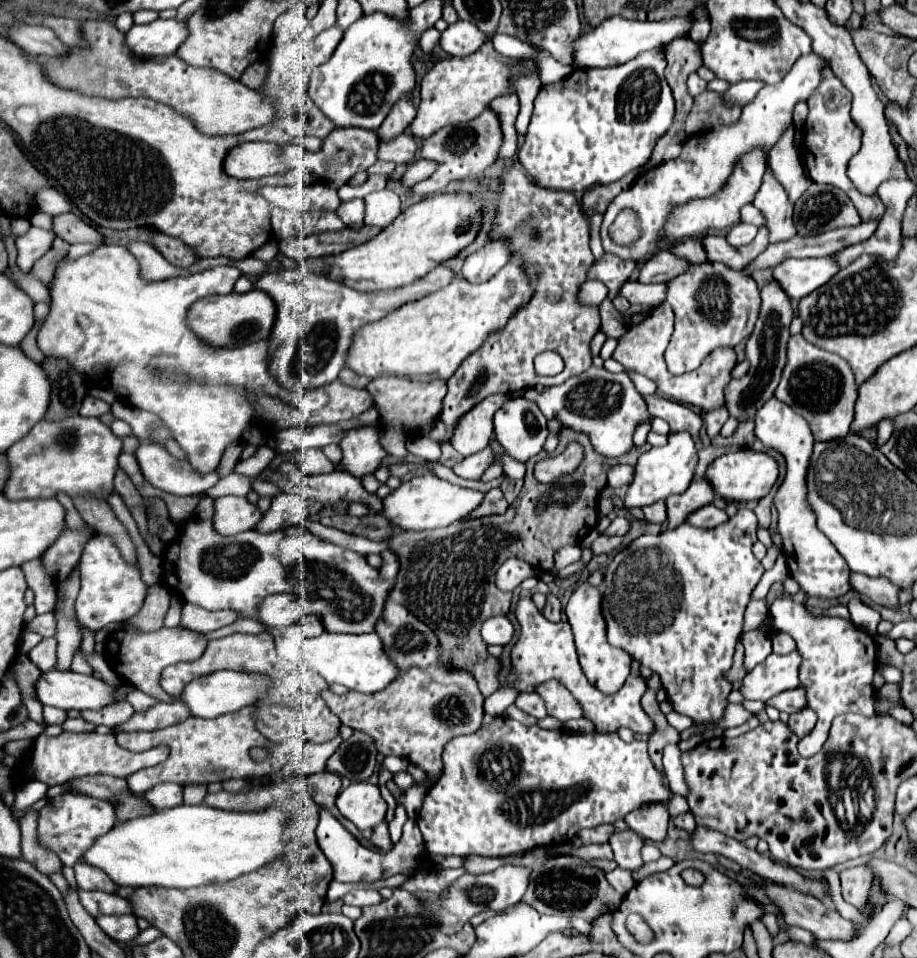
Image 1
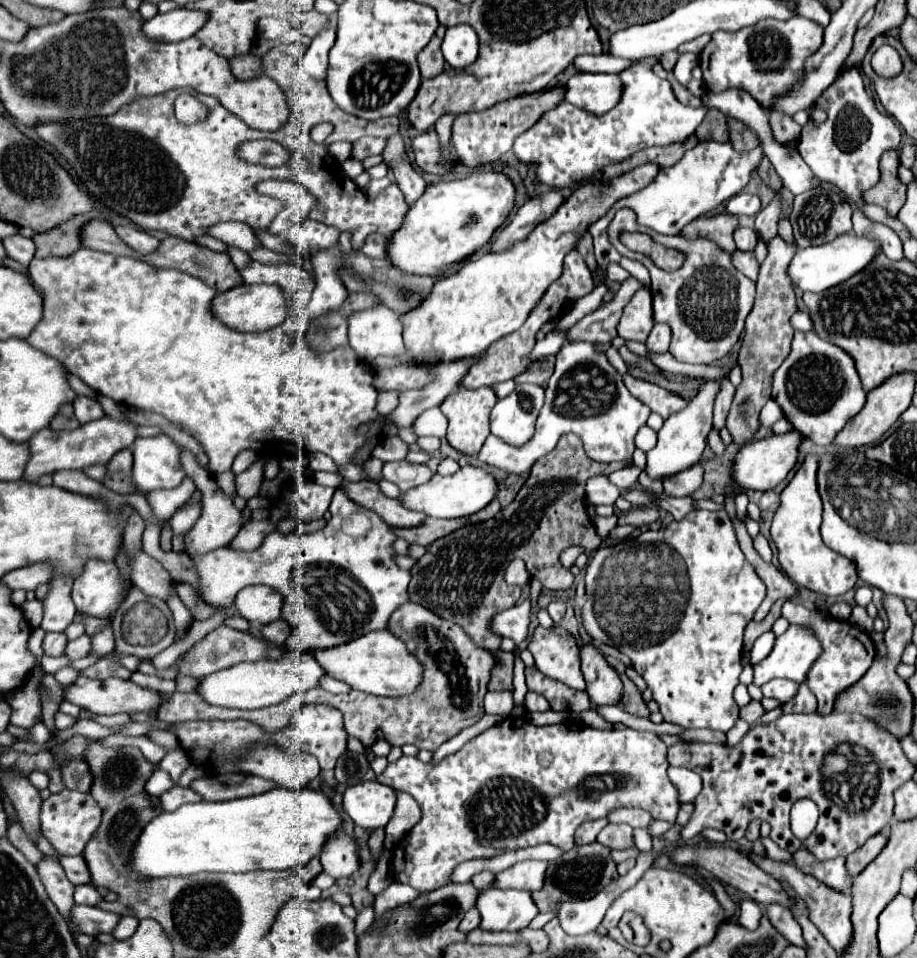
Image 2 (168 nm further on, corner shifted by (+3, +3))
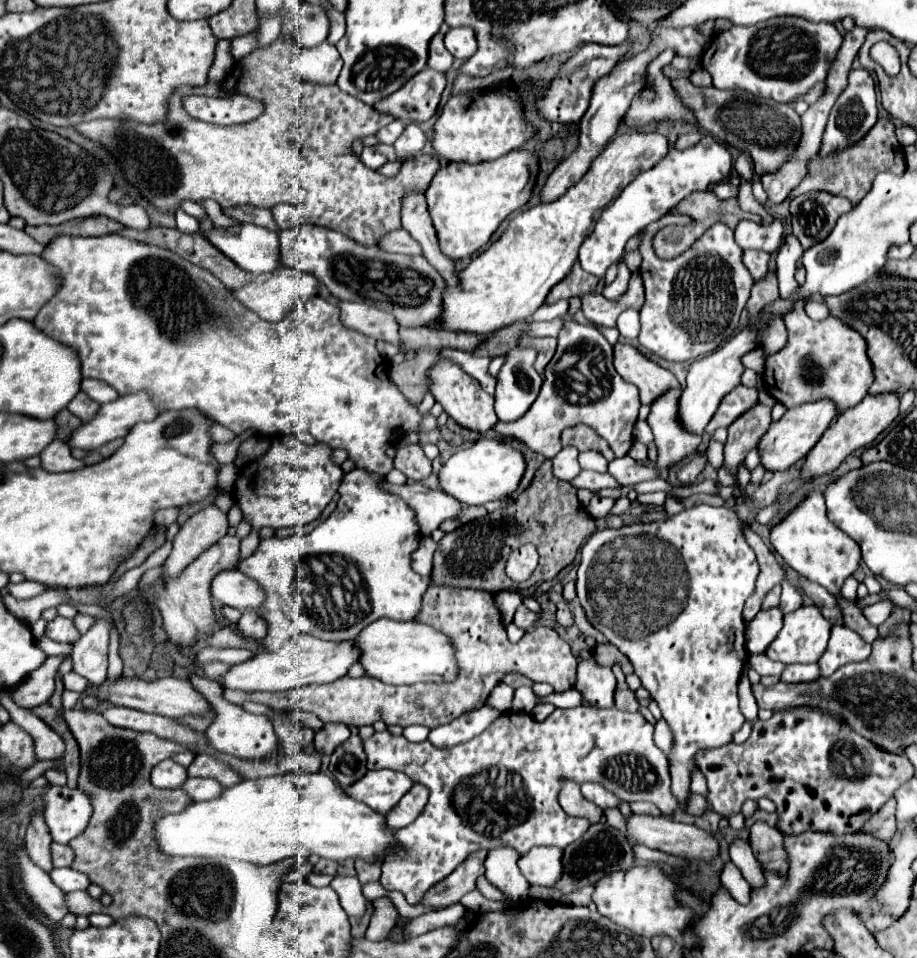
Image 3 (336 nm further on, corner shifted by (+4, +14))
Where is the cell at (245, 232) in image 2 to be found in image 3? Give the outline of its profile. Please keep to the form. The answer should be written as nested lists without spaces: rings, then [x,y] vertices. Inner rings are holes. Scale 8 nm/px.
[[[184,200],[184,202],[180,202],[180,208],[182,208],[186,214],[190,214],[190,216],[194,216],[194,218],[198,218],[198,220],[206,216],[204,208],[202,208],[200,204],[192,202],[192,200]]]

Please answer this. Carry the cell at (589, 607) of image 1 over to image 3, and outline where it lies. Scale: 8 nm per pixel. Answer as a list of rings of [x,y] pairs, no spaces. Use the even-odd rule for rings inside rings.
[[[594,658],[580,660],[578,664],[578,680],[574,686],[588,704],[596,708],[612,708],[614,706],[614,688],[616,678],[610,668],[602,668]]]

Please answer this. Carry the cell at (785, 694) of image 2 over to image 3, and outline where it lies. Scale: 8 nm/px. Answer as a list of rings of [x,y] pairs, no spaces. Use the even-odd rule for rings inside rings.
[[[750,654],[748,656],[748,662],[750,666],[760,674],[760,676],[780,676],[780,672],[784,670],[784,664],[782,662],[776,662],[776,660],[770,660],[766,654]]]

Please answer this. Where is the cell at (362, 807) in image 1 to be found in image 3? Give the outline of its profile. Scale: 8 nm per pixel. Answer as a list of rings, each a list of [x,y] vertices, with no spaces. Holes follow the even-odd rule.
[[[384,768],[366,772],[366,776],[360,778],[358,784],[352,784],[352,788],[346,788],[346,792],[372,810],[388,814],[412,786],[414,782],[406,774]]]

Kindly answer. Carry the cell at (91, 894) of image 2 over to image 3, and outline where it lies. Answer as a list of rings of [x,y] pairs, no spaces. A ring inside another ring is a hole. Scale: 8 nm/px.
[[[54,868],[50,872],[52,882],[62,890],[62,892],[74,892],[74,890],[86,890],[90,886],[88,876],[70,870],[70,868]]]

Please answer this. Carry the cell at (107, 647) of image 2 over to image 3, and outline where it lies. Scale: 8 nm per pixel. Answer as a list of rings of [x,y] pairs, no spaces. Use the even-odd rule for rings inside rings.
[[[98,618],[92,630],[88,634],[80,636],[80,640],[74,644],[70,660],[72,670],[80,676],[84,676],[90,686],[100,686],[106,680],[106,666],[108,666],[108,622],[104,618]]]

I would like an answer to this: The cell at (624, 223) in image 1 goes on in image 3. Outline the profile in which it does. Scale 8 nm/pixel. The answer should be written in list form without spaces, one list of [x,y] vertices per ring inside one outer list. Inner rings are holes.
[[[666,214],[642,232],[640,276],[646,288],[646,302],[640,310],[640,346],[670,362],[684,362],[714,352],[724,340],[736,334],[740,314],[750,298],[754,278],[742,262],[742,248],[734,242],[734,230],[718,222],[708,228],[690,250],[672,260],[662,260],[652,248],[654,236],[668,224],[688,222],[684,216]]]

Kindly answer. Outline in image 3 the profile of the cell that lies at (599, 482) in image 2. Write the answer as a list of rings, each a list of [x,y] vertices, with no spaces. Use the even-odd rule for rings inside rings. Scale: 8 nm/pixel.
[[[564,446],[554,458],[552,458],[552,472],[558,480],[570,480],[580,472],[580,464],[574,460],[574,446]]]

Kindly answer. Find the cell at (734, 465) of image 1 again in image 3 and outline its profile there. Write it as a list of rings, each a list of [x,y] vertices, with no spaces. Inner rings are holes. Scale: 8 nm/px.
[[[820,398],[814,402],[800,404],[796,408],[788,408],[786,414],[778,422],[770,424],[770,430],[758,444],[760,454],[762,454],[762,466],[766,470],[778,472],[778,470],[786,470],[792,464],[796,464],[798,460],[802,460],[814,448],[814,444],[822,438],[822,434],[826,432],[826,428],[830,426],[830,422],[836,416],[838,416],[838,408],[830,398]]]

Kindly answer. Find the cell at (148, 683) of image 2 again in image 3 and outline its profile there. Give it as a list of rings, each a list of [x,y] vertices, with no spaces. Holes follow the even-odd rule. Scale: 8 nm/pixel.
[[[214,660],[214,662],[204,664],[202,674],[204,674],[208,680],[216,680],[220,674],[224,676],[226,670],[230,670],[230,668],[232,668],[232,664],[226,664],[226,662],[218,662],[218,660]]]

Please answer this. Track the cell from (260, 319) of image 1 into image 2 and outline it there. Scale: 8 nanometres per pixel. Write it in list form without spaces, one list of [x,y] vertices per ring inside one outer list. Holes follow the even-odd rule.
[[[237,285],[225,293],[215,295],[211,303],[211,313],[233,331],[243,331],[243,333],[267,331],[285,321],[287,303],[283,291],[275,285]]]

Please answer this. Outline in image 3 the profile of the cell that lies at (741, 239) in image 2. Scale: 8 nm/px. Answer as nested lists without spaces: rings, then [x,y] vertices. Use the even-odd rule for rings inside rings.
[[[742,220],[736,226],[736,242],[744,250],[778,250],[782,244],[782,236],[784,228],[780,220],[774,220],[770,226],[762,226],[752,220]]]

